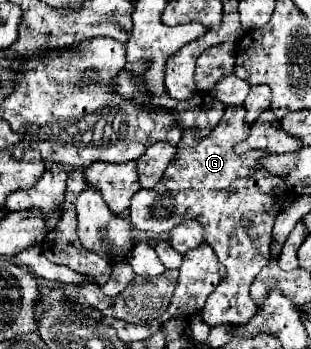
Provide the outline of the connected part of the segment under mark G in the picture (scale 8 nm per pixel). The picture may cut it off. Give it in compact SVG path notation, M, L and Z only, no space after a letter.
M228 107L224 111L224 117L220 119L220 123L202 141L196 141L190 131L184 133L178 143L178 155L172 163L168 163L164 177L158 181L158 185L154 189L140 189L136 193L136 197L132 197L132 205L130 205L130 223L138 231L168 233L180 221L186 221L186 219L194 219L204 227L204 243L208 243L214 249L220 263L226 265L226 269L228 269L228 277L222 279L222 283L208 297L208 301L202 309L204 321L212 327L222 325L222 323L224 325L248 323L254 317L254 313L258 311L258 305L250 297L250 285L254 283L256 275L262 271L262 267L270 259L272 225L286 201L284 179L256 169L256 163L268 153L252 150L242 154L241 157L234 153L234 145L244 141L248 137L248 133L250 133L250 127L244 121L242 107Z

